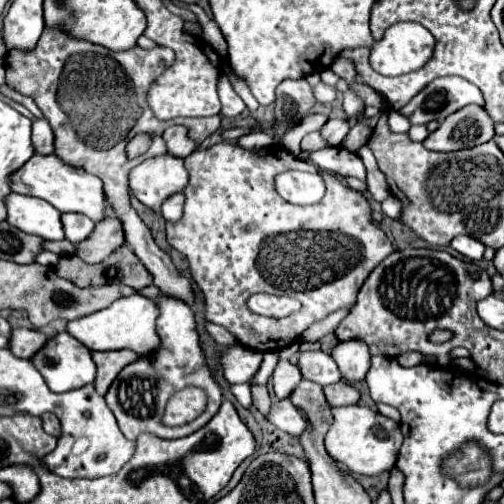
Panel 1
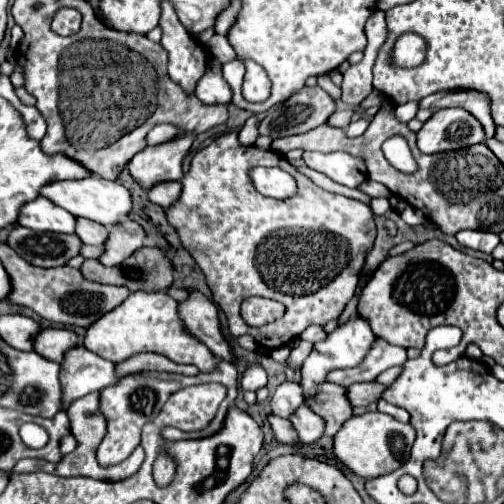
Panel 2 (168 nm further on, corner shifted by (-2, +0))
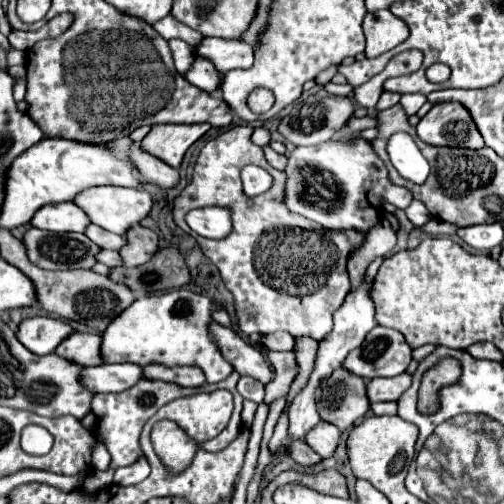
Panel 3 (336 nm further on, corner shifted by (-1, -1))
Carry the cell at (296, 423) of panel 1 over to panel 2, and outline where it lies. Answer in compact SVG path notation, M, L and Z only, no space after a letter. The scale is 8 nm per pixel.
M300 405L298 411L290 417L290 423L300 435L300 441L310 445L324 435L324 419L318 417L308 405Z

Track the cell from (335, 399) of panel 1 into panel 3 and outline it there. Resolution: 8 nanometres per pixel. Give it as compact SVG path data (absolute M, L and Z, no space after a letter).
M399 374L391 378L375 378L367 382L367 398L369 402L387 402L387 400L397 400L403 390L411 386L411 376L409 374Z

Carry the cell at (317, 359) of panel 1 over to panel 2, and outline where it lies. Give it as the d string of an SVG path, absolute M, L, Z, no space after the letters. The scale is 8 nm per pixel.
M374 339L372 349L368 349L364 361L352 369L338 369L328 375L328 381L338 383L338 385L354 385L354 383L364 383L364 381L374 381L382 371L394 365L404 365L406 361L406 349L396 347L392 343L386 343L384 339Z

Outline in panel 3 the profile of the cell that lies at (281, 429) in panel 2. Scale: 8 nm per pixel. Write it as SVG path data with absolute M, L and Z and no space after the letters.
M293 440L291 442L291 446L289 446L289 456L297 462L297 464L301 464L301 466L311 466L311 464L315 464L315 462L319 462L321 458L319 458L319 454L315 454L305 442L297 442L297 440Z

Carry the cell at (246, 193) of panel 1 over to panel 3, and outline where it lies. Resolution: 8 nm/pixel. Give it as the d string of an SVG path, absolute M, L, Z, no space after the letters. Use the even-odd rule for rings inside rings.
M233 126L227 132L219 134L217 138L209 140L205 148L201 150L195 168L193 168L193 180L191 186L187 184L183 192L173 202L173 220L175 224L189 234L189 226L185 222L185 214L193 208L203 206L223 206L231 210L233 218L233 230L229 236L221 240L209 240L203 236L193 234L197 244L201 246L203 254L219 268L221 278L227 286L227 290L233 294L235 302L235 314L237 314L237 326L243 336L249 334L275 334L275 332L289 332L291 336L311 336L315 340L321 340L333 326L333 312L343 304L347 292L349 292L349 276L347 276L347 258L355 246L359 246L365 236L357 230L327 230L319 226L313 220L307 220L305 216L293 214L285 202L285 182L287 174L279 172L269 166L269 162L263 156L263 150L251 142L251 126ZM247 164L255 164L261 168L267 168L273 176L273 186L267 190L267 194L249 198L243 194L241 186L241 168Z

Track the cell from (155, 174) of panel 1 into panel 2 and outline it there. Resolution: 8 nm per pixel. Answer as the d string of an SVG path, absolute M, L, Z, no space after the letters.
M180 133L166 143L144 147L128 163L132 177L136 177L144 189L150 189L160 181L180 181L182 159L188 153L192 141L192 133Z

